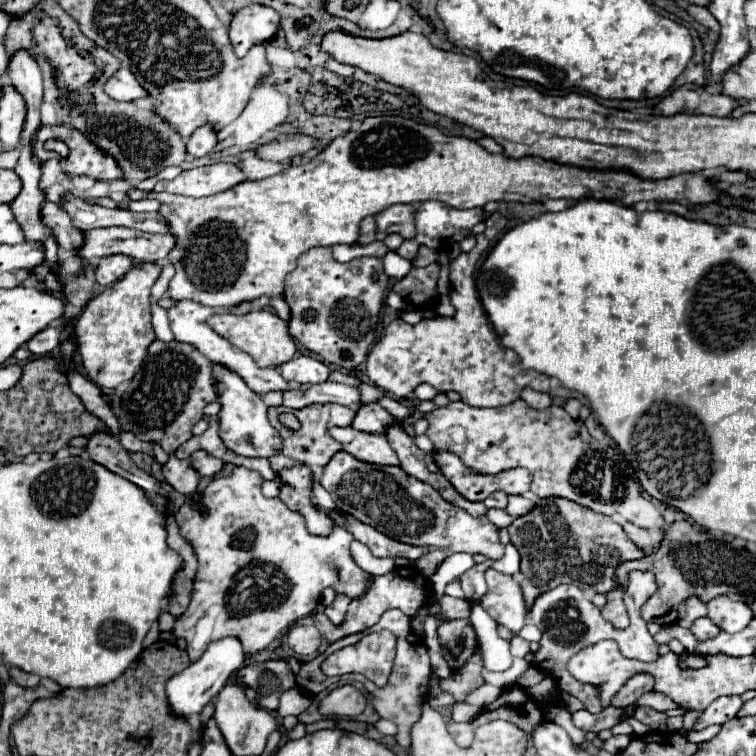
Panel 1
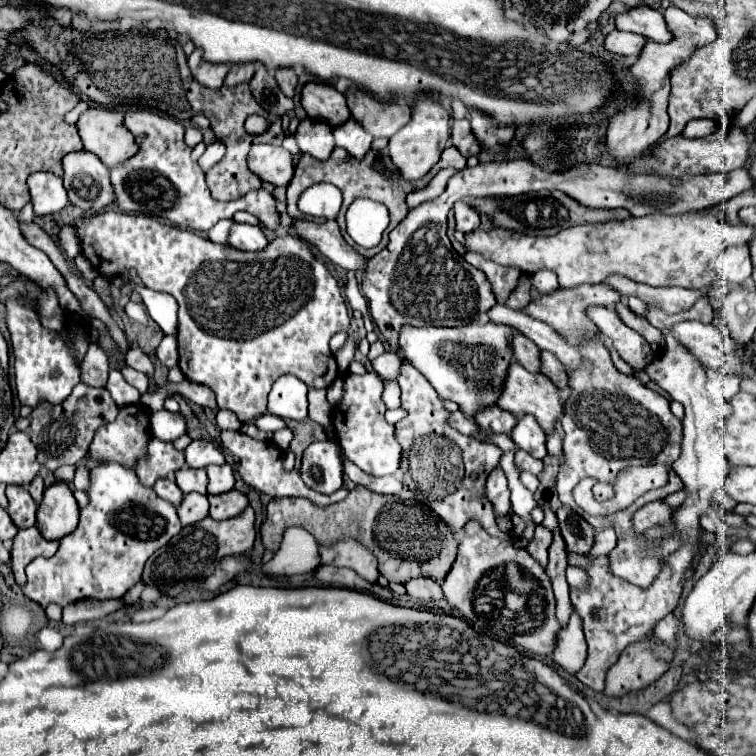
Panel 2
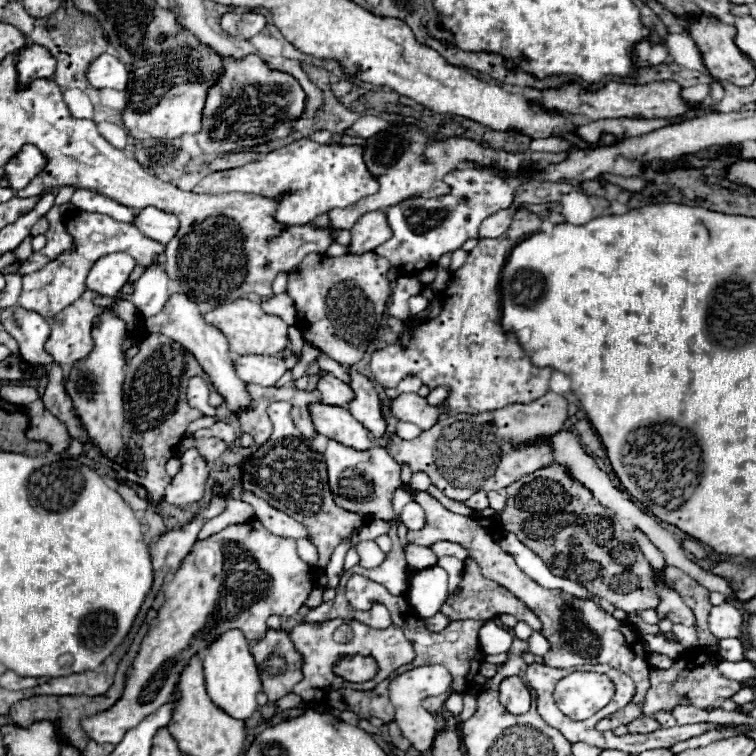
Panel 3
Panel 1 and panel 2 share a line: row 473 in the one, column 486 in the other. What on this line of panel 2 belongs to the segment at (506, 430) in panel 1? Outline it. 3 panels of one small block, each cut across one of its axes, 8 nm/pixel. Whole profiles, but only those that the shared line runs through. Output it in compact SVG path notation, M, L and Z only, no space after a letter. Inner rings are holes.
M498 466L494 468L488 478L486 478L486 486L484 486L484 496L486 500L492 504L494 508L494 516L506 516L512 510L510 504L510 488L508 488L508 478L504 474L504 470ZM476 520L464 526L456 562L446 574L442 590L450 606L454 606L476 632L522 648L522 652L530 656L548 658L556 650L556 636L562 624L554 612L556 602L546 570L526 548L516 548L510 540L492 538Z

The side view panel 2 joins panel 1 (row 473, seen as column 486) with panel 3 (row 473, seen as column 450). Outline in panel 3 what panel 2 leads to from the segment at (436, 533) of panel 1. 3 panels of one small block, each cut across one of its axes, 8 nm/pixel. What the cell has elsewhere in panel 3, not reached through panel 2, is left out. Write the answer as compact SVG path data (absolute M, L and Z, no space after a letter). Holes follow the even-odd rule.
M328 440L324 458L328 466L328 484L334 494L334 502L338 506L342 506L344 510L362 512L380 520L396 520L396 514L392 508L392 496L404 484L400 478L400 464L388 454L386 448L374 446L372 450L356 452L334 440Z

